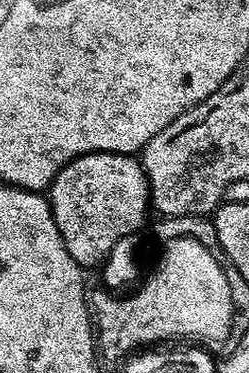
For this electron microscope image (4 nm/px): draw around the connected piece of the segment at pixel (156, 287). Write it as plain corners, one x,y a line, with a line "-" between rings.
174,237
162,249
159,266
152,271
151,278
148,281
146,278
130,295
120,296
123,297
120,301
114,301
111,298
114,296
107,291
90,294
89,305
93,310
93,325
97,330
97,345
102,356
103,353
107,357
119,357
122,353
127,355
140,347
147,347
145,345
150,341
167,341
170,337
191,337
192,342
199,343
202,336
221,339
225,335
232,309
232,295
228,279
221,271
221,263
217,263
217,259
213,259
213,255
209,255
209,251
205,251
205,247
201,247
201,243
192,237

